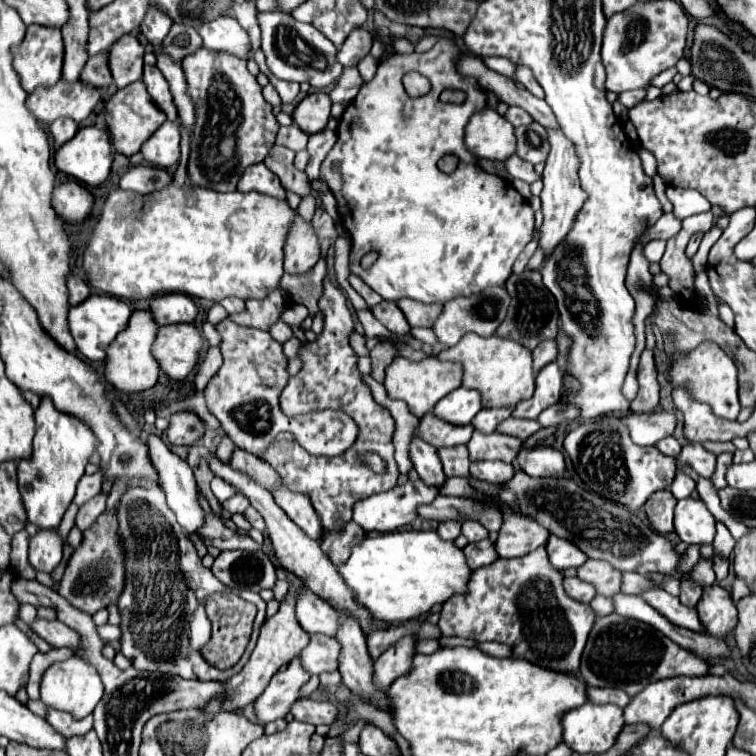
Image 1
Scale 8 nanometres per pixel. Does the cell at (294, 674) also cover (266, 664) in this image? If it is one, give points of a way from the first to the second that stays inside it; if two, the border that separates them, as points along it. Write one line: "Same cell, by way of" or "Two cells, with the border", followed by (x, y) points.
Two cells, with the border (255, 703), (258, 696), (268, 687), (272, 676), (280, 670)

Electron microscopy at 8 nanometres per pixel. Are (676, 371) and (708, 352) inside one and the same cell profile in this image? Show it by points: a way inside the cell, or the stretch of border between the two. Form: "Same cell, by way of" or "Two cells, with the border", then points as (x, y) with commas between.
Same cell, by way of (692, 365)

